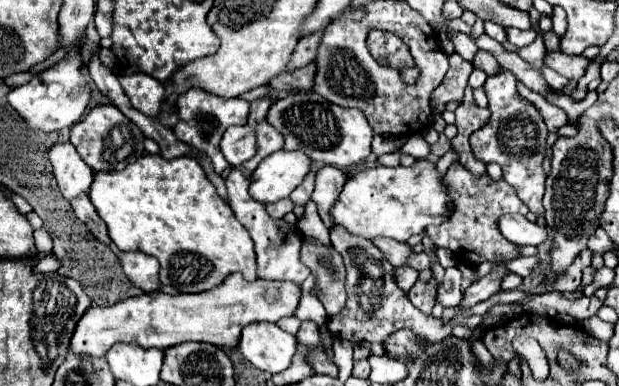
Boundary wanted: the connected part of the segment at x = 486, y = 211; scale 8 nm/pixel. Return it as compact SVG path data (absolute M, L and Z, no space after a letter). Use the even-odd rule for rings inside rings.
M452 163L450 169L448 169L448 173L444 175L444 181L446 181L446 185L450 187L450 197L452 197L452 201L454 201L454 211L452 211L452 215L450 215L442 225L438 225L438 227L428 227L424 233L426 233L438 247L444 247L444 249L452 251L456 257L470 253L470 259L464 259L464 261L470 263L470 265L480 265L480 263L484 263L484 261L490 261L490 263L506 263L506 261L512 261L512 259L520 257L520 247L514 245L514 243L510 243L510 241L506 241L506 239L500 235L500 229L498 229L498 219L500 219L502 215L506 215L506 213L528 213L528 207L518 199L516 191L514 191L504 179L494 181L490 175L480 175L480 177L472 175L462 163Z

